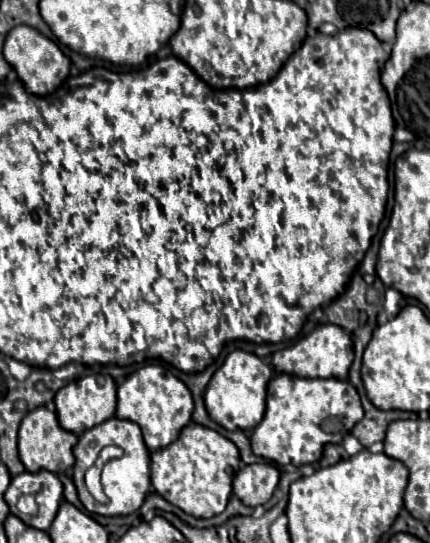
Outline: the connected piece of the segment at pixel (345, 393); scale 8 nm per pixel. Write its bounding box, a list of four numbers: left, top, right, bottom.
[252,374,362,464]

